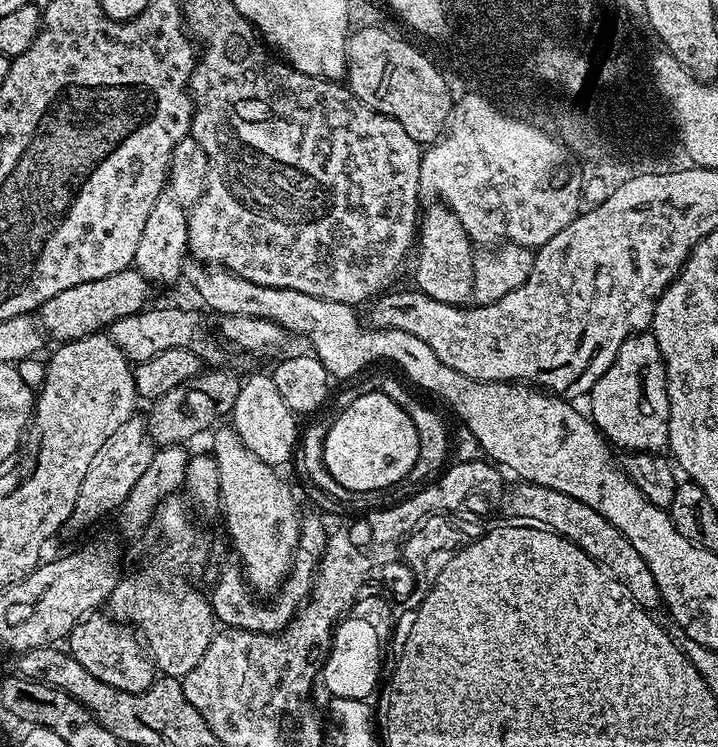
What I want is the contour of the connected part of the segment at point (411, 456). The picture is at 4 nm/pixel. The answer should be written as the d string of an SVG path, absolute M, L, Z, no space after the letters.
M379 390L364 392L356 396L336 416L336 421L327 425L324 440L324 460L326 470L333 476L339 486L352 491L378 490L406 478L410 466L418 462L418 430L410 422L410 414L397 406L391 398L386 398Z

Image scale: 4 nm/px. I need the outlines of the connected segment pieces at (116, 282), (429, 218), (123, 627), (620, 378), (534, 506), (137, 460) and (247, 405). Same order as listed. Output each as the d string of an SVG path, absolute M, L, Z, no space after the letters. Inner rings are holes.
M127 268L115 274L108 274L104 278L82 282L81 285L62 290L40 307L38 320L41 329L56 339L56 342L68 343L80 340L107 329L122 317L138 314L144 310L149 290L152 290L151 283L135 268Z
M443 202L429 203L429 208L419 213L418 239L414 244L416 256L415 287L443 304L469 303L474 280L474 245L466 234L462 222Z
M89 614L73 626L66 637L67 651L81 666L86 666L94 678L102 678L106 686L127 692L145 692L154 679L152 657L148 655L145 645L129 625L112 619L108 614L98 615Z
M651 331L637 332L626 338L614 362L598 378L592 387L590 419L598 431L617 449L625 448L625 453L654 452L663 453L668 447L668 387L664 359L658 350Z
M516 482L506 492L506 505L511 519L523 522L528 526L547 528L549 532L557 532L572 544L577 544L591 560L597 561L608 575L613 576L619 584L624 585L632 593L632 599L645 610L660 608L662 601L658 582L654 582L654 574L650 574L650 566L642 562L642 554L630 546L630 542L598 510L590 510L578 498L570 498L570 494L562 494L562 490L550 490L546 486L538 486L527 482Z
M133 414L129 420L122 422L122 426L118 426L118 430L114 430L114 434L106 438L105 444L90 461L86 478L82 478L82 486L78 486L78 498L74 502L71 527L84 528L87 524L102 519L103 516L111 517L119 510L138 478L145 473L146 466L154 458L157 449L148 433L148 421L143 415Z
M269 373L254 374L248 379L243 379L231 415L234 420L232 427L242 439L243 445L262 459L262 462L280 468L291 456L293 459L300 436L300 426L296 424L296 414L283 402Z

